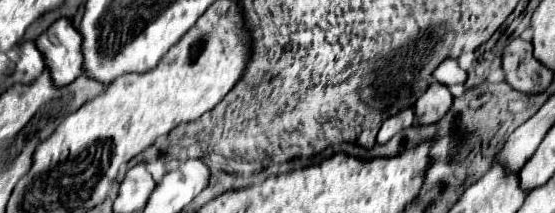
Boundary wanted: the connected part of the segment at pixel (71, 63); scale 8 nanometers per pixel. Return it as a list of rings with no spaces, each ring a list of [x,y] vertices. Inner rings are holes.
[[[68,17],[56,19],[38,39],[36,45],[46,59],[56,83],[72,83],[82,73],[82,35]]]

